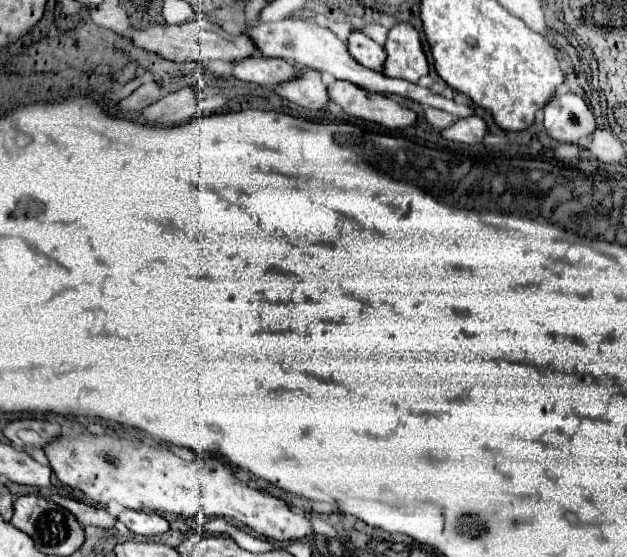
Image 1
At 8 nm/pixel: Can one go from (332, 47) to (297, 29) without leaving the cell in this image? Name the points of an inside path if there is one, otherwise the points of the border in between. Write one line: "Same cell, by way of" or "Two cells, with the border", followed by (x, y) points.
Same cell, by way of (327, 48)

